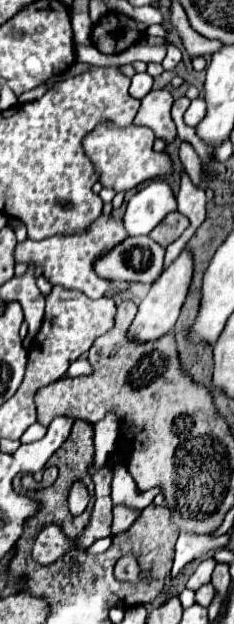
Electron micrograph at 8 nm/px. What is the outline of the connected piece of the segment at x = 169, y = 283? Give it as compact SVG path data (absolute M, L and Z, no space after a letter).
M182 252L164 272L162 276L152 284L148 296L140 302L138 306L138 312L136 312L136 318L132 320L130 328L128 328L128 334L134 342L138 344L144 344L144 342L152 342L152 340L158 340L162 336L166 336L176 320L178 320L178 314L180 314L180 308L184 304L184 298L186 298L186 292L188 292L188 286L190 286L190 278L192 278L192 256L188 252Z

